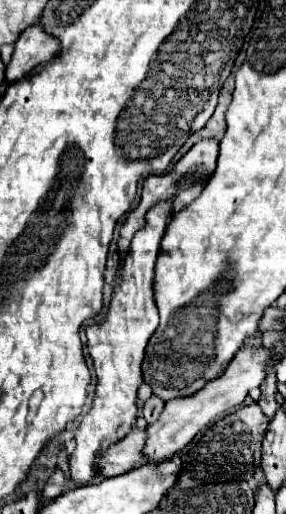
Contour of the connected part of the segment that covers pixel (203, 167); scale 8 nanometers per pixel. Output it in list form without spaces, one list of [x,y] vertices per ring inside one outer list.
[[[200,140],[198,144],[194,144],[194,146],[178,160],[178,164],[176,164],[168,174],[146,178],[144,190],[142,190],[142,200],[140,200],[138,208],[128,214],[128,218],[126,218],[126,222],[124,222],[122,230],[120,230],[120,242],[118,242],[118,246],[120,246],[120,260],[124,260],[124,254],[126,254],[126,250],[128,250],[128,244],[130,244],[130,240],[132,240],[134,232],[144,226],[144,216],[146,216],[148,208],[150,208],[152,204],[160,202],[160,200],[174,200],[174,212],[176,212],[176,210],[182,210],[184,206],[188,206],[192,200],[198,198],[198,194],[200,194],[202,188],[206,186],[208,178],[212,176],[212,172],[214,172],[214,168],[216,168],[216,158],[218,158],[218,142],[216,142],[216,140]]]

